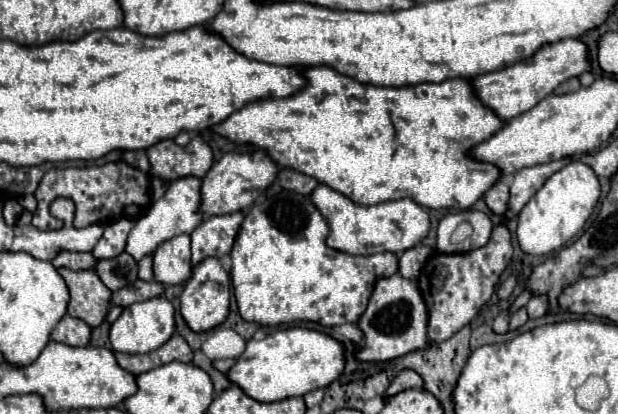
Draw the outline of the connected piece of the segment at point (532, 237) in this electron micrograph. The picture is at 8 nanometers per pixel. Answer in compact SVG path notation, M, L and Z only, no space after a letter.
M571 161L567 167L551 175L517 215L517 239L521 249L527 255L547 255L561 249L583 229L599 201L599 195L601 185L593 169L581 161Z

